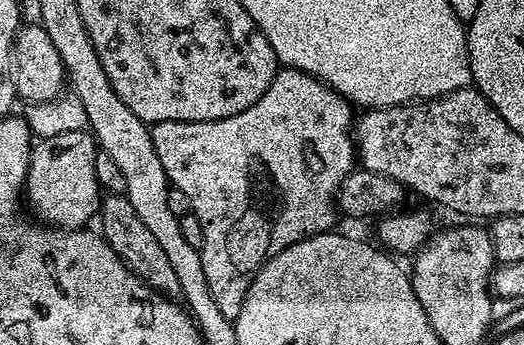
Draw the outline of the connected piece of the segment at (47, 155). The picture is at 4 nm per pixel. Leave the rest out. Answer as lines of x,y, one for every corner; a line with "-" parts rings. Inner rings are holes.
78,129
62,135
42,138
32,148
31,163
25,182
25,201
31,204
40,222
60,229
82,229
83,189
95,189
97,142
90,132

